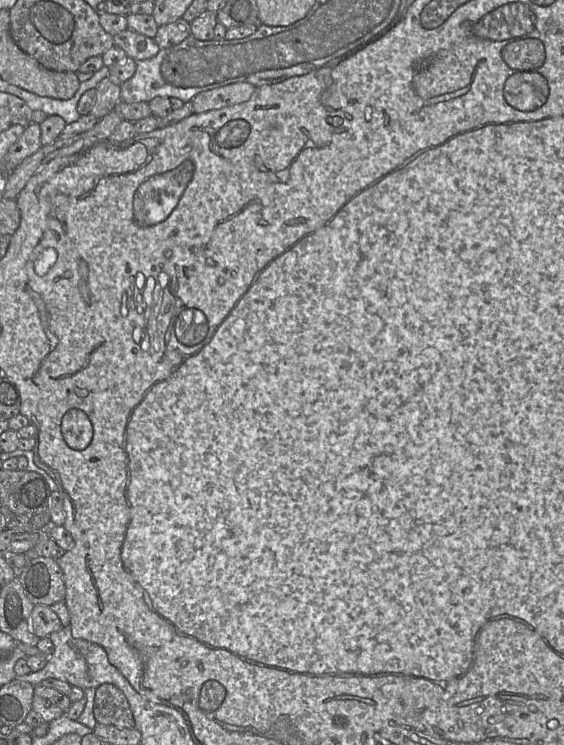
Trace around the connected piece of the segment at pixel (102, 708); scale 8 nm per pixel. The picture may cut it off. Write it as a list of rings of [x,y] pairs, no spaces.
[[[110,683],[96,688],[93,714],[98,724],[117,728],[134,728],[135,720],[124,693]]]

